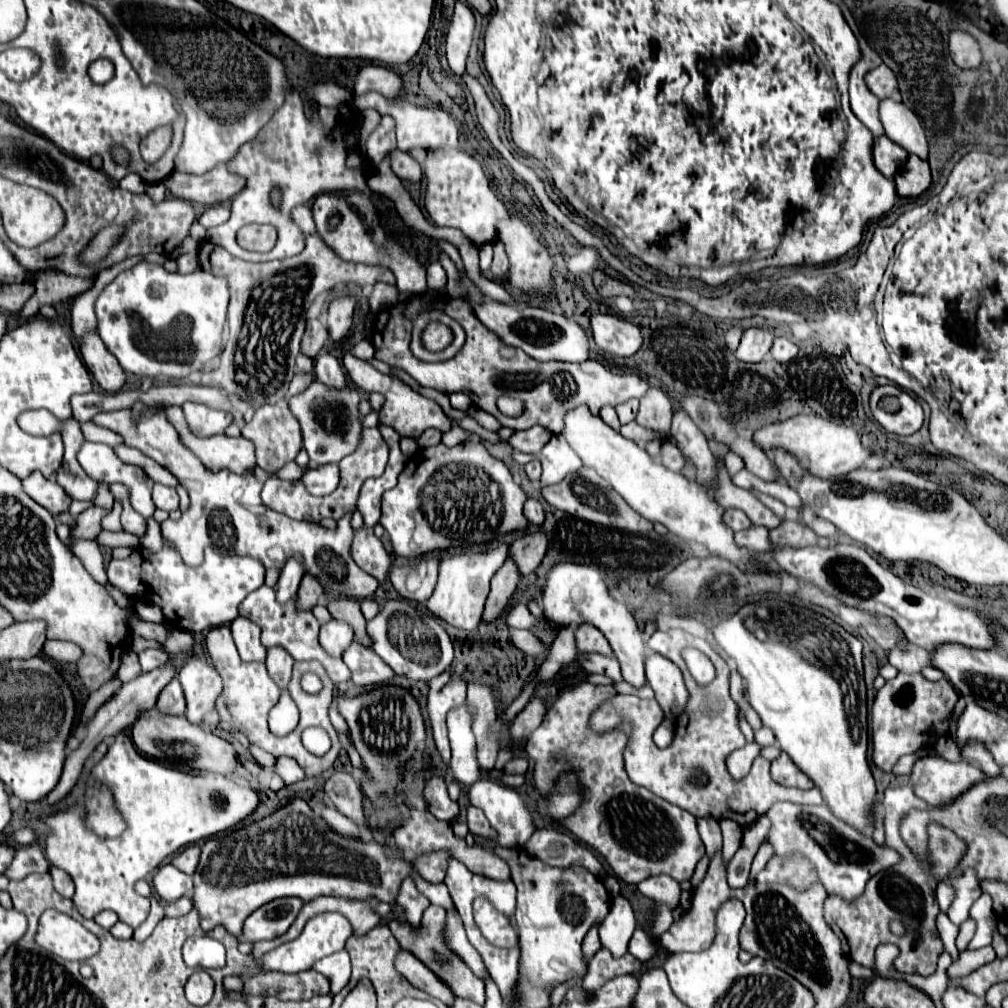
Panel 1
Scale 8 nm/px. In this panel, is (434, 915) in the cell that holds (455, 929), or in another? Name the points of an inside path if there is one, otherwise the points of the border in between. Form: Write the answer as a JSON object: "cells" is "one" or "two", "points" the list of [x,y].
{"cells":"two","points":[[446,911],[446,941],[448,947],[453,952],[456,952],[456,955],[459,955],[460,959],[463,959],[464,963],[479,978],[484,979]]}

